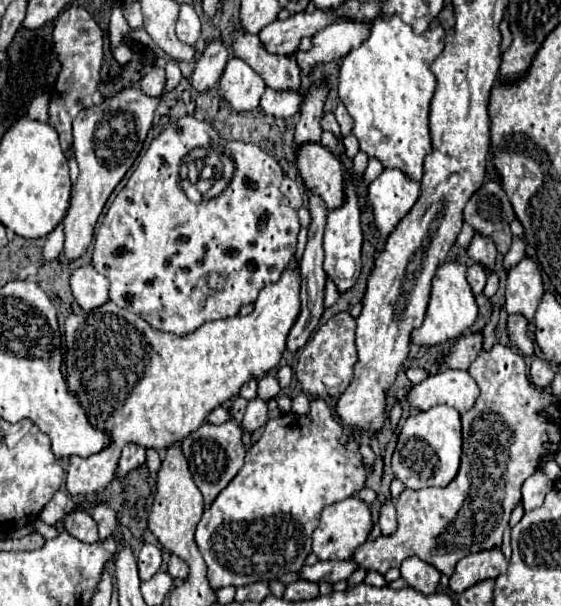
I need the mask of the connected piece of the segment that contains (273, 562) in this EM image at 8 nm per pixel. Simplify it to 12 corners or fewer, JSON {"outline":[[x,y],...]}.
{"outline":[[323,399],[271,419],[203,511],[211,587],[299,571],[365,485]]}

